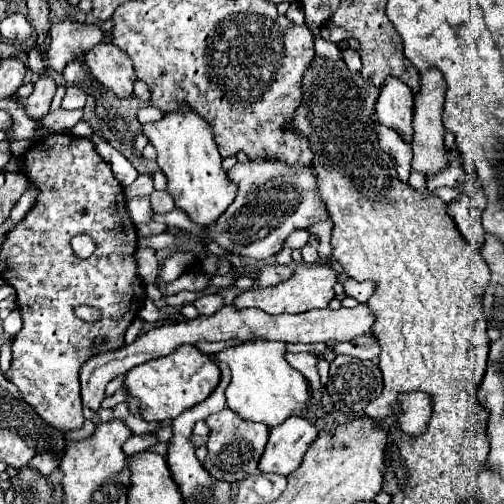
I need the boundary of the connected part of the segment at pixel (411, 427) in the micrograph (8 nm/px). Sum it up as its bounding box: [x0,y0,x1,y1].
[399,393,431,437]

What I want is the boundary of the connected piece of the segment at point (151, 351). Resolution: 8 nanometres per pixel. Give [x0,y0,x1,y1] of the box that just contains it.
[81,303,375,411]

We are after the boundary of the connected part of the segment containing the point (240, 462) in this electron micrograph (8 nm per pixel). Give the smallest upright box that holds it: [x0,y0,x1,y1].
[205,409,269,483]

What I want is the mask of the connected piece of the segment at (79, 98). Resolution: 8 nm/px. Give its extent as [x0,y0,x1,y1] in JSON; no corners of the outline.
[61,86,86,109]

